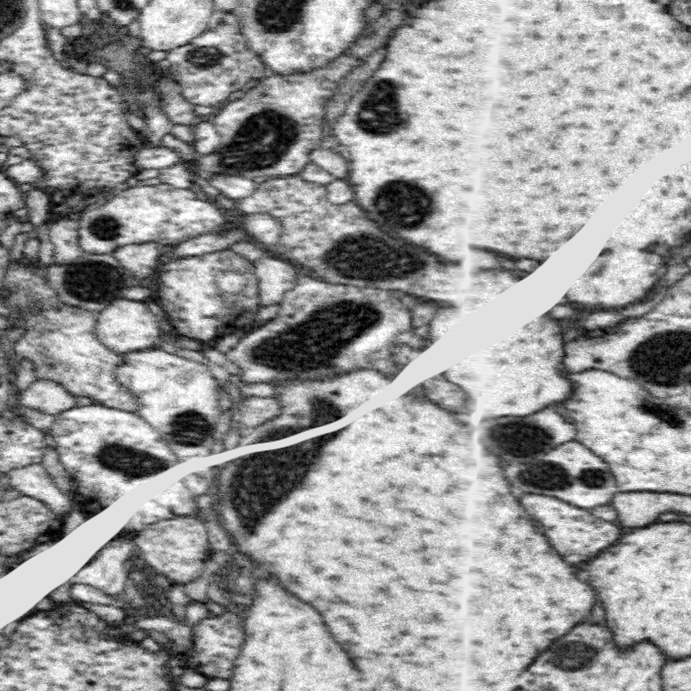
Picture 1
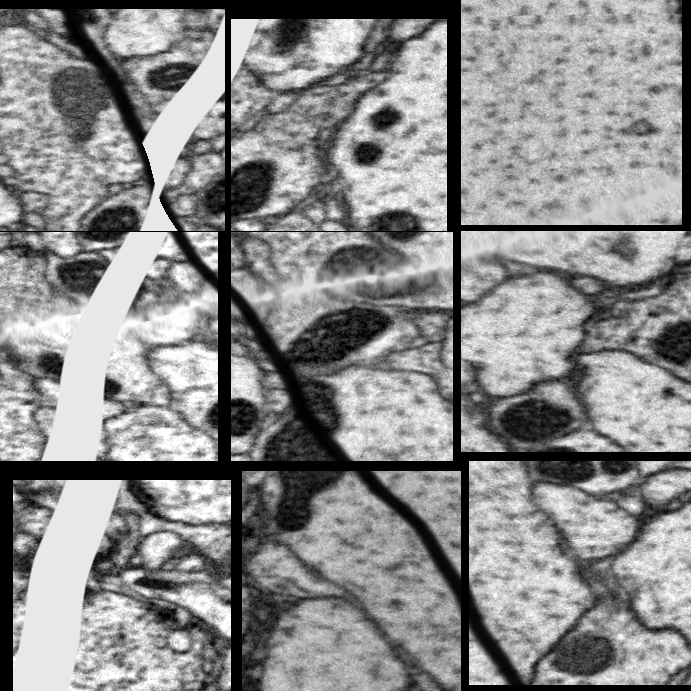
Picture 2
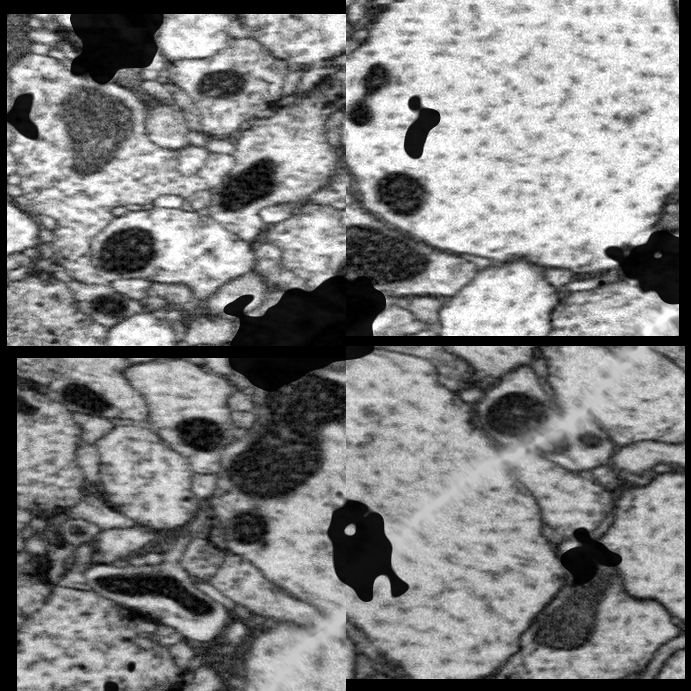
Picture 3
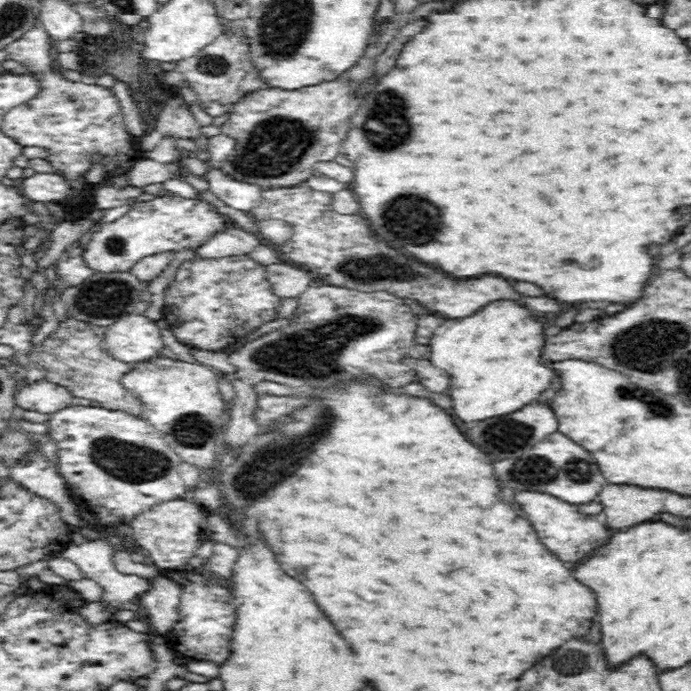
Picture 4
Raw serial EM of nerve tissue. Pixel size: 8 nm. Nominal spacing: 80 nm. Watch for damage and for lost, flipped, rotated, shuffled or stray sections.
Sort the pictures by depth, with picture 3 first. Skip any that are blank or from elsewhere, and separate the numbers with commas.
3, 2, 1, 4

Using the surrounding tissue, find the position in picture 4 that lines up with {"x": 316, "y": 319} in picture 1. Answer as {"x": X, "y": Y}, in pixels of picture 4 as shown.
{"x": 322, "y": 321}

